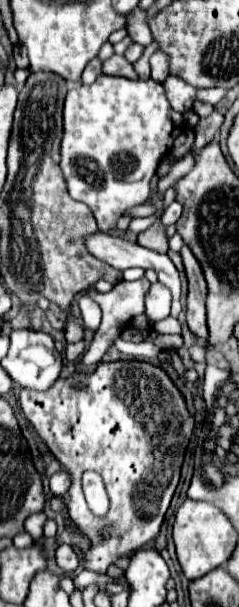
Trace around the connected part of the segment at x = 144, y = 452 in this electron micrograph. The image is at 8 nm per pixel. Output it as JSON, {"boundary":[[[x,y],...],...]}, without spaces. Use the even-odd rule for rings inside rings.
{"boundary":[[[138,360],[100,362],[94,372],[82,374],[82,370],[76,370],[68,378],[60,378],[50,390],[42,394],[38,394],[36,390],[22,390],[20,406],[24,416],[34,426],[36,434],[48,446],[48,450],[58,458],[58,462],[66,470],[70,470],[72,484],[68,490],[69,498],[66,505],[70,520],[90,538],[90,550],[84,554],[82,562],[86,570],[106,574],[108,566],[114,564],[116,558],[136,552],[146,542],[156,538],[168,504],[178,486],[180,466],[194,430],[194,418],[186,408],[186,400],[170,380],[166,370]],[[86,470],[94,470],[104,478],[106,492],[110,498],[110,508],[106,516],[100,520],[100,524],[94,524],[94,514],[86,506],[81,483]]]}

